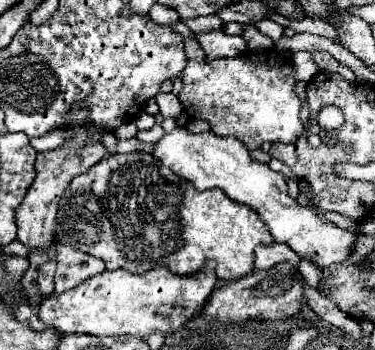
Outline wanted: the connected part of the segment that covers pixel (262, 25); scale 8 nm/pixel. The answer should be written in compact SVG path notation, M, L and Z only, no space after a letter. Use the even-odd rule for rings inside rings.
M261 20L259 24L255 24L255 28L257 28L261 34L269 36L273 42L277 42L279 38L283 38L283 36L285 36L285 28L283 28L283 26L279 26L279 24L277 24L277 22L273 22L273 20Z

